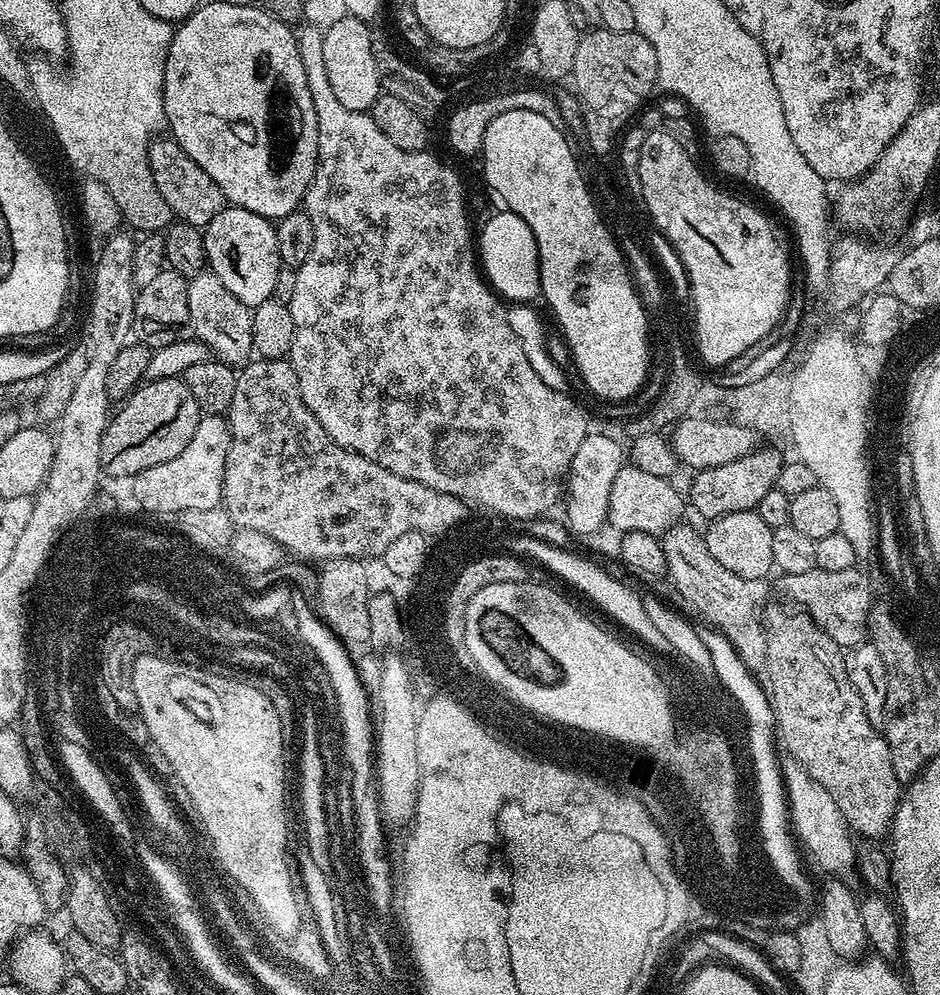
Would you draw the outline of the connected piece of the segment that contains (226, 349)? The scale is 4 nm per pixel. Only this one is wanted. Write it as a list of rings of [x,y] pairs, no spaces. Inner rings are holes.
[[[211,270],[200,272],[188,280],[188,301],[195,339],[203,343],[215,359],[240,366],[253,355],[252,309],[238,302],[238,298],[234,298],[234,294],[222,286]]]

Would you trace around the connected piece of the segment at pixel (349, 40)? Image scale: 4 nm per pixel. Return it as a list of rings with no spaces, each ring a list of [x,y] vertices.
[[[347,14],[329,28],[323,29],[322,62],[326,64],[326,78],[330,78],[330,90],[334,90],[334,98],[338,98],[338,102],[342,102],[342,106],[346,106],[346,110],[351,112],[368,112],[376,99],[382,95],[380,65],[378,56],[372,53],[372,32],[368,28],[370,27],[365,21]]]

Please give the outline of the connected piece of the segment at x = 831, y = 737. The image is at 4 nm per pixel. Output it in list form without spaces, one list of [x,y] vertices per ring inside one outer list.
[[[772,604],[762,612],[768,650],[762,672],[764,676],[768,675],[766,692],[772,695],[770,703],[775,731],[779,741],[781,738],[784,742],[784,752],[800,763],[814,782],[830,792],[849,829],[860,838],[879,838],[891,829],[892,815],[902,795],[902,782],[894,774],[888,744],[877,725],[866,718],[862,698],[854,694],[850,682],[844,677],[844,652],[840,645],[835,644],[830,634],[823,632],[807,612],[791,607]]]

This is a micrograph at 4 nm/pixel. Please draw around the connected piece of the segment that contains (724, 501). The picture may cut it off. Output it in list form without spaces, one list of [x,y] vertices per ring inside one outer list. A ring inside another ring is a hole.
[[[757,450],[740,456],[726,466],[700,470],[691,477],[690,506],[705,518],[725,516],[731,512],[751,512],[771,488],[776,486],[782,460],[772,452]]]

